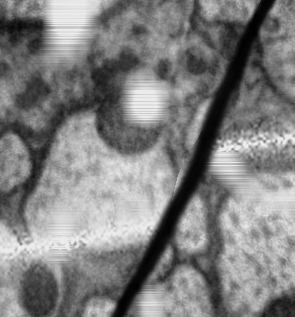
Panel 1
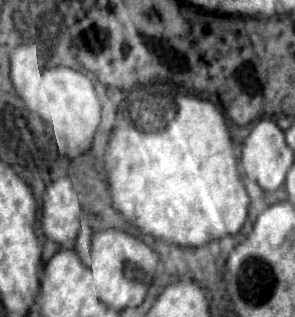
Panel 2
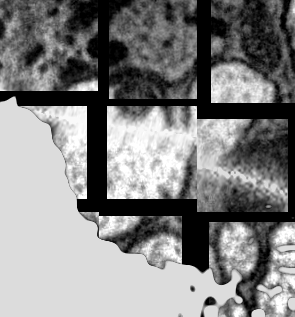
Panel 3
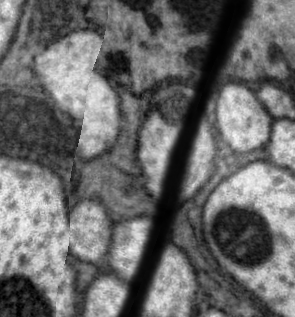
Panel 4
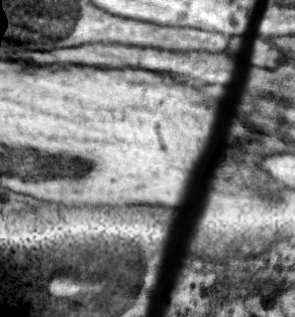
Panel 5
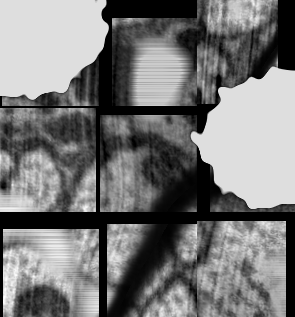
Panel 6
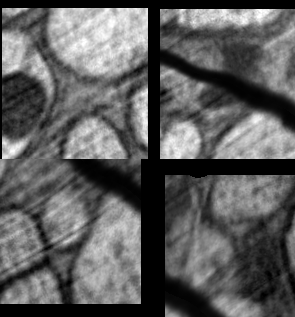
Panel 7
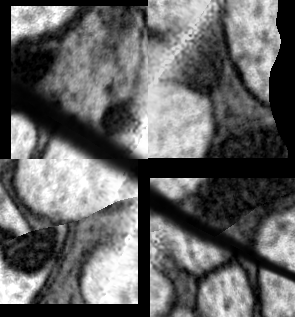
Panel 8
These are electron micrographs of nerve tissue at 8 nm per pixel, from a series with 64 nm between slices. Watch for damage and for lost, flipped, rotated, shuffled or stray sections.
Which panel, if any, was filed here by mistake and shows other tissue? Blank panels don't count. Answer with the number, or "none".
5

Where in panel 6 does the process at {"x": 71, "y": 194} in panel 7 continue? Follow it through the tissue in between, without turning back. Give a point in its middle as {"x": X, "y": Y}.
{"x": 195, "y": 235}

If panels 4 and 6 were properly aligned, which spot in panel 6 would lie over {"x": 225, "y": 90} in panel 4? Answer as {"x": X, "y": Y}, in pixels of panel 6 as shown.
{"x": 46, "y": 151}

